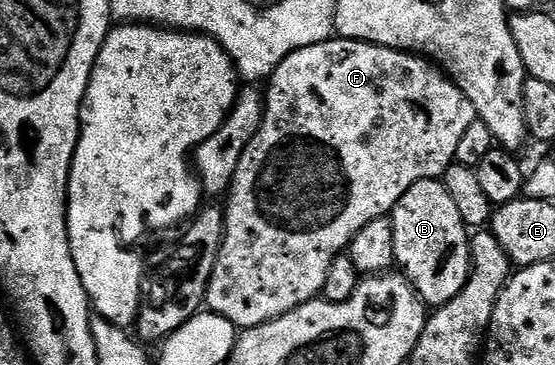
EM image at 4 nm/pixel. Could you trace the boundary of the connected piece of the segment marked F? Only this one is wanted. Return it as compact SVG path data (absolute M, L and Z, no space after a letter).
M338 36L285 56L285 60L277 64L277 68L266 83L261 128L257 136L249 140L249 148L245 148L245 156L241 156L241 164L237 164L237 172L225 198L227 206L225 205L223 220L223 243L219 246L219 259L209 280L206 309L210 313L225 316L225 320L232 322L240 331L245 331L285 316L297 307L304 306L306 302L316 301L323 293L325 276L329 276L329 264L333 264L338 254L344 253L350 247L353 236L357 236L357 232L361 232L361 228L365 228L369 220L388 217L401 200L401 196L405 196L405 192L413 188L413 184L417 184L423 178L442 179L445 171L455 162L461 135L469 129L469 124L476 120L473 104L459 91L459 87L450 77L426 57L391 50L388 46L374 46L372 42L358 42L352 38Z

